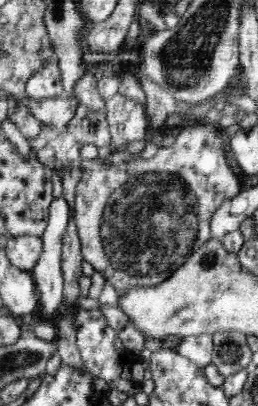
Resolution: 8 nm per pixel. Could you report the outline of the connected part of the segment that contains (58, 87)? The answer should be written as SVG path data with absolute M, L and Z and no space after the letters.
M52 57L43 68L36 70L26 82L26 96L32 100L63 96L62 74L58 59Z

